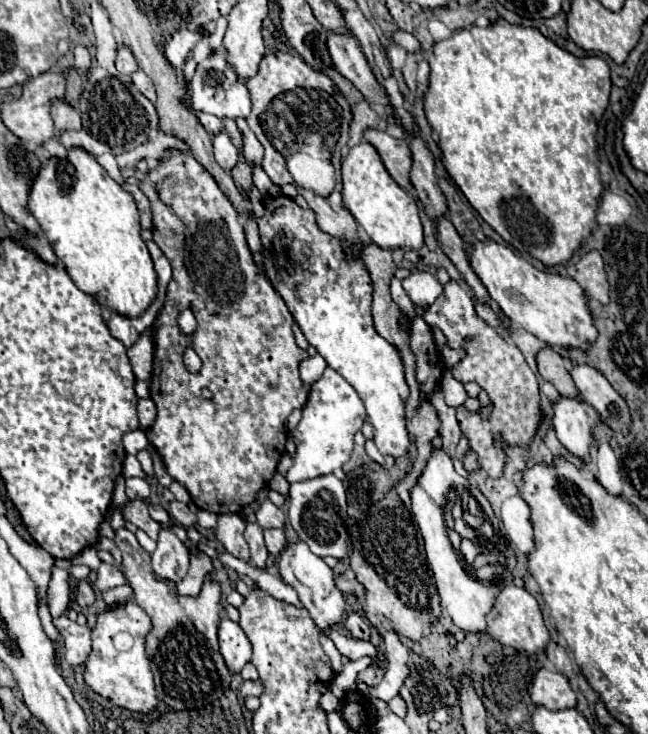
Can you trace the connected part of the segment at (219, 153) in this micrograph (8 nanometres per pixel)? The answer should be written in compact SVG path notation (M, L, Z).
M226 133L214 135L214 155L216 155L218 165L226 173L230 173L238 163L238 149L232 145L232 141L230 141L230 137Z

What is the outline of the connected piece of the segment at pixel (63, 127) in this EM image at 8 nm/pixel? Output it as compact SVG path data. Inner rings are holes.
M54 101L52 105L52 119L58 131L68 131L68 129L80 129L80 113L72 109L66 101Z

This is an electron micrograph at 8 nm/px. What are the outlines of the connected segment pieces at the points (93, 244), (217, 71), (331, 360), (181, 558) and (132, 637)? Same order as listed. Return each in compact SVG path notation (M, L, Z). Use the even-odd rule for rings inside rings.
M72 149L64 159L48 159L34 179L28 209L78 289L118 315L134 319L146 313L158 293L158 277L140 237L136 203L90 153Z
M224 49L214 51L208 59L204 59L198 65L190 89L192 89L192 105L196 111L204 111L204 113L212 113L216 117L228 117L228 119L238 119L238 117L246 119L250 115L252 103L250 103L246 83L238 85L238 77L234 77L234 71L230 69L230 65L226 65Z
M276 197L268 201L266 215L256 219L260 229L260 239L264 247L264 265L266 275L270 277L278 295L286 301L294 321L300 325L308 343L316 347L316 351L326 359L326 363L340 373L358 393L366 407L366 417L374 427L374 443L382 455L390 455L394 459L404 457L410 449L410 435L406 431L406 415L404 405L408 401L408 383L404 379L404 365L400 351L388 343L374 329L372 321L372 279L358 255L344 253L342 241L320 231L316 223L316 215L310 209L302 209L290 197Z
M162 529L158 537L158 547L152 553L152 567L156 575L178 583L188 573L188 561L190 551L184 547L184 543L170 529Z
M134 601L100 613L92 627L92 653L84 665L84 681L88 687L110 703L134 713L152 713L158 703L154 675L146 655L146 635L150 629L150 617Z

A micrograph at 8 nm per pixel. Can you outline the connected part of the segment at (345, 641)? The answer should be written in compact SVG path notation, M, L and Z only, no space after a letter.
M328 630L324 634L334 642L341 655L347 657L351 661L356 661L364 656L378 658L381 661L387 659L386 655L378 651L370 642L354 640L339 631Z

